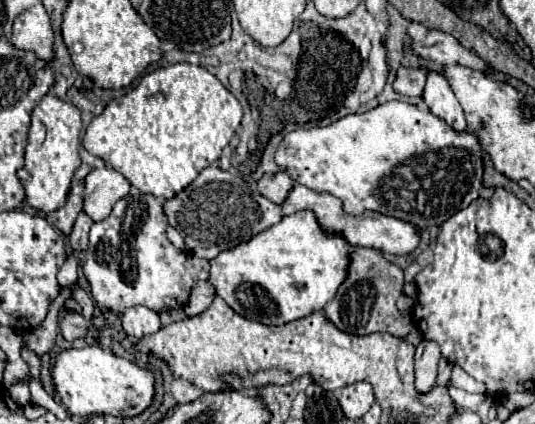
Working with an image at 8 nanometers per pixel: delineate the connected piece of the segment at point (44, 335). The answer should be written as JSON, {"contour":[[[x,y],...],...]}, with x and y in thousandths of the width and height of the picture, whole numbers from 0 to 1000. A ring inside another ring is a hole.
{"contour":[[[116,682],[112,696],[93,715],[93,729],[90,729],[90,743],[86,752],[79,757],[79,767],[64,771],[56,785],[49,785],[41,795],[45,814],[64,828],[71,842],[79,842],[82,833],[90,833],[101,809],[105,809],[105,785],[108,785],[108,738],[112,738],[112,724],[120,724],[120,710],[135,696],[135,682]]]}

